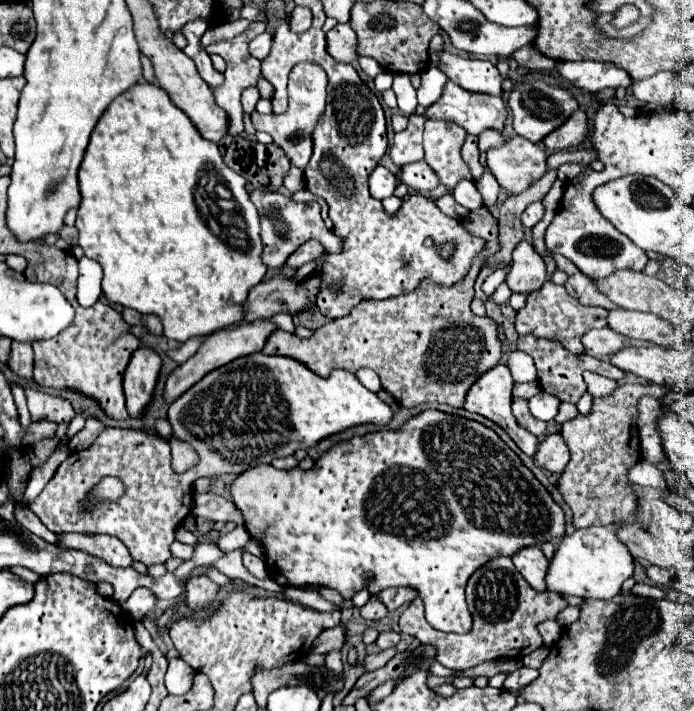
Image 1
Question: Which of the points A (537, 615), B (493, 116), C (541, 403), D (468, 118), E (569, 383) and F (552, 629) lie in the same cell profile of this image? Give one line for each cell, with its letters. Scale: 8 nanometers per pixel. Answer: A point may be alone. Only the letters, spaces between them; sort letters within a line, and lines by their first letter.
A
B D
C
E
F

